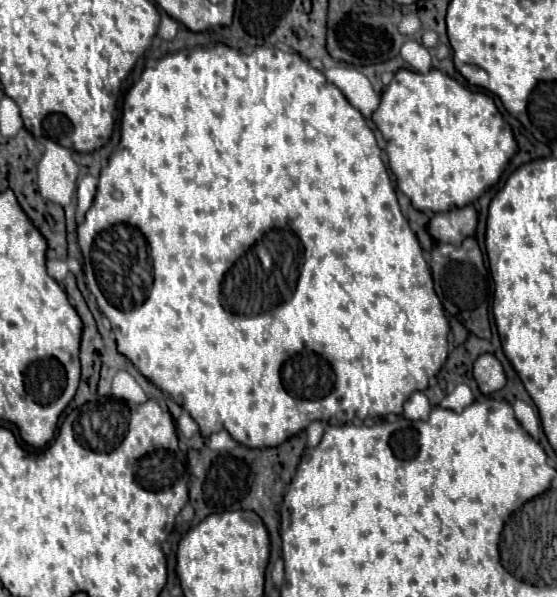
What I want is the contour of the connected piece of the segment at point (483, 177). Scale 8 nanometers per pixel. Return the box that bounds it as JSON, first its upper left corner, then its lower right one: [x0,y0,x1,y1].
[372,70,518,212]

